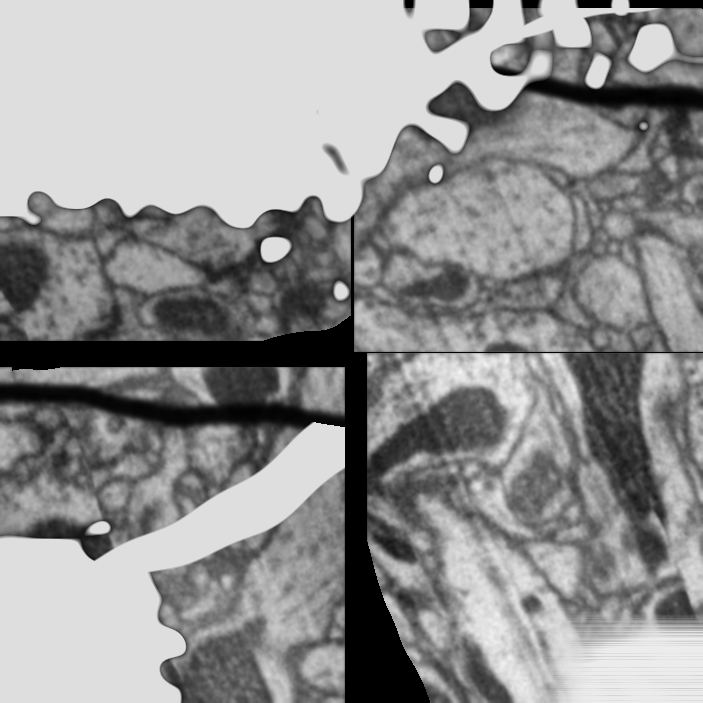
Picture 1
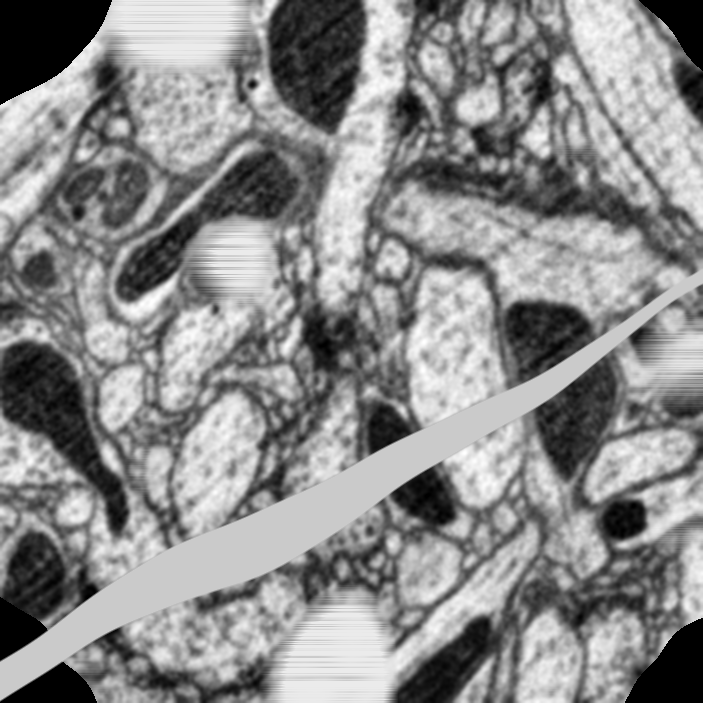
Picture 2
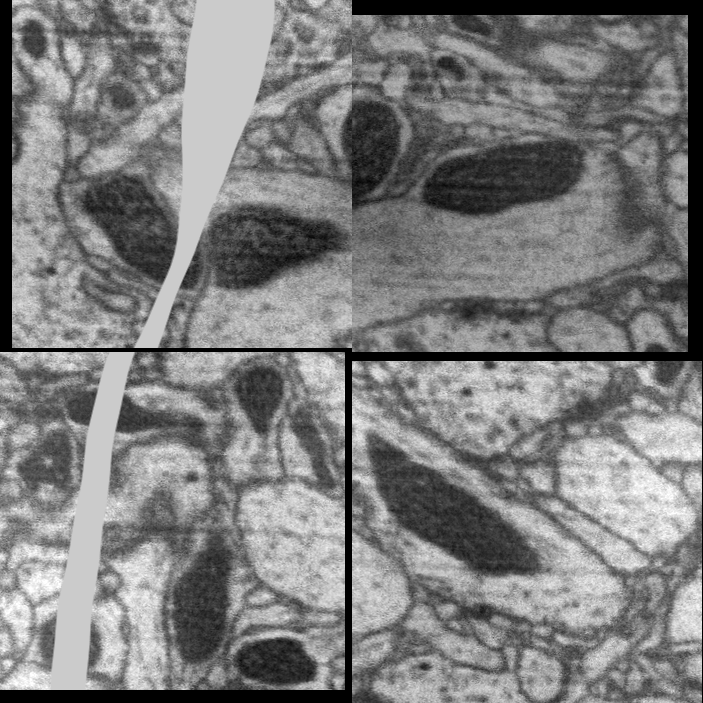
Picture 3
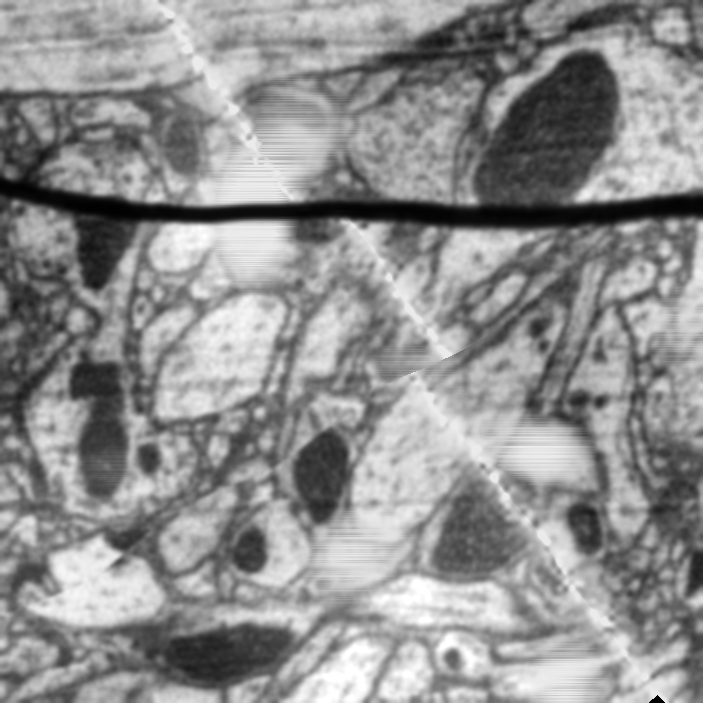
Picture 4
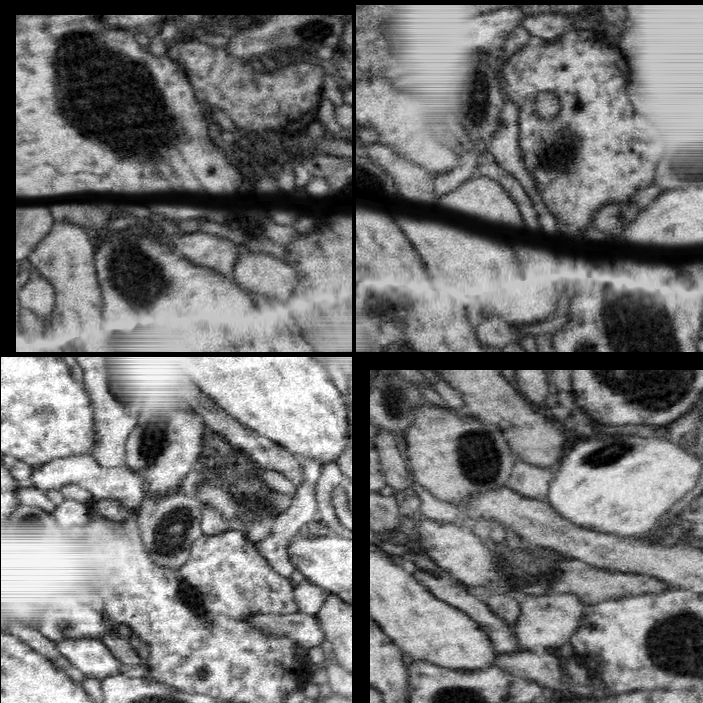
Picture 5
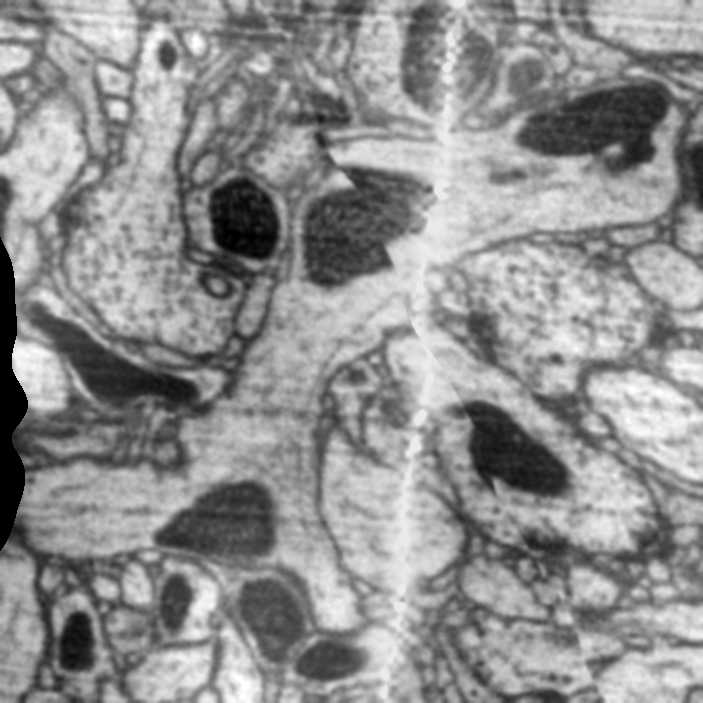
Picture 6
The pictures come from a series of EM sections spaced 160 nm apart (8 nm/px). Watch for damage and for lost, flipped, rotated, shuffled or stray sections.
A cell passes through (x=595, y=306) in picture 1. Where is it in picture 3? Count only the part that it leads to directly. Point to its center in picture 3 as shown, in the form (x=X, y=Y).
(x=462, y=649)

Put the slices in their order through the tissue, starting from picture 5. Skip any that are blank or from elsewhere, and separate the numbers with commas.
5, 4, 2, 1, 6, 3

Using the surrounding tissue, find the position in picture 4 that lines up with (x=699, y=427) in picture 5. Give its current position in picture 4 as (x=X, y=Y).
(x=66, y=539)

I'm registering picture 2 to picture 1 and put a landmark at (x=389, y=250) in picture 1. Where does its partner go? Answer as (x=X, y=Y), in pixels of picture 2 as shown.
(x=416, y=300)

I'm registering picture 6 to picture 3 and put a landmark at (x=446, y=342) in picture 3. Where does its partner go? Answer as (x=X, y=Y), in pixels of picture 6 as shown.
(x=539, y=277)

